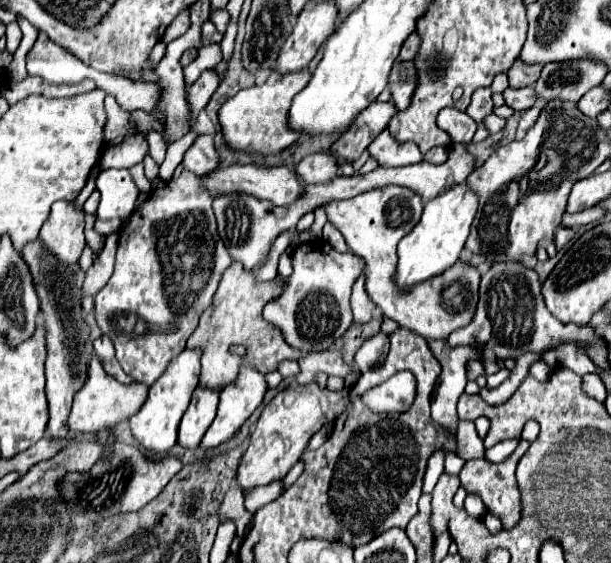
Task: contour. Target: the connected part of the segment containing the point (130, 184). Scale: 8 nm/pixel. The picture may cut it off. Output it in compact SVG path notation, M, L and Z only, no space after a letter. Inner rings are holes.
M127 169L101 171L97 179L97 191L101 193L98 219L127 219L133 213L139 197L139 189Z

